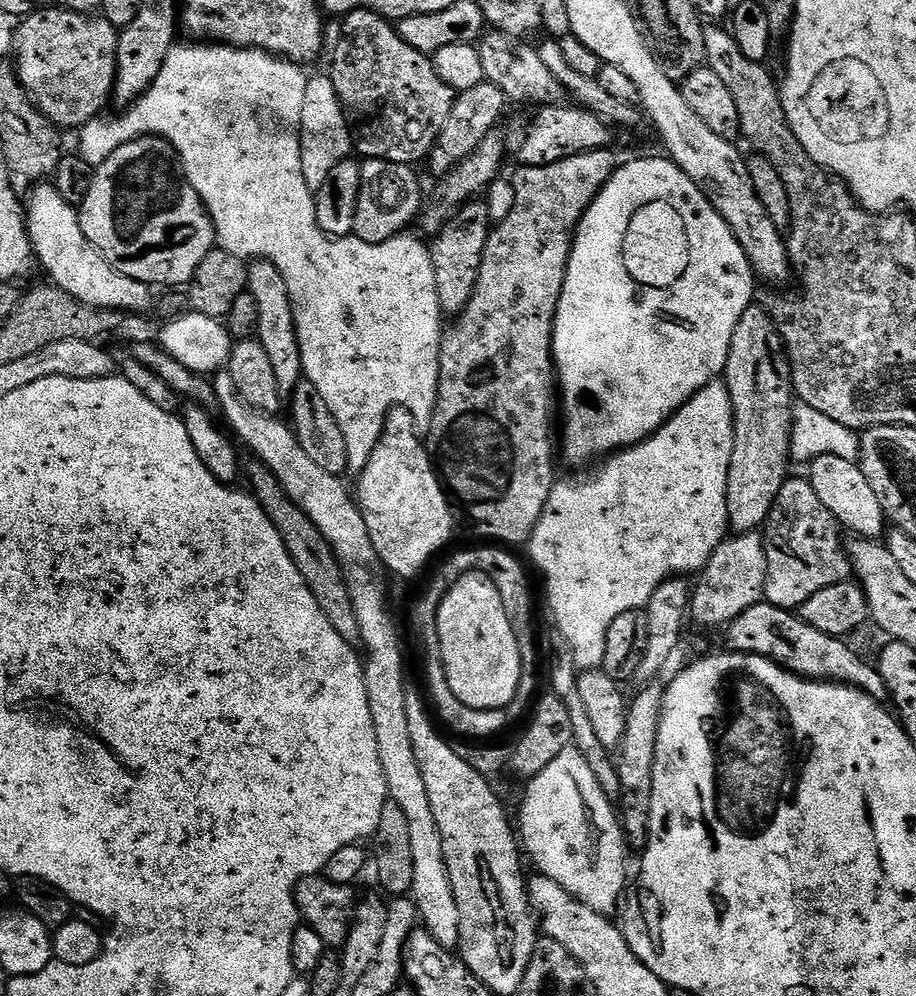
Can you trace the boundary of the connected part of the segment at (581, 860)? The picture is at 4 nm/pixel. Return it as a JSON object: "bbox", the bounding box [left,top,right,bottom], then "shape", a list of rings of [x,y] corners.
{"bbox":[518,746,626,914],"shape":[[[569,746],[546,766],[538,775],[527,781],[524,801],[520,804],[520,824],[518,820],[518,840],[523,851],[536,863],[535,871],[539,875],[558,882],[575,900],[581,900],[586,906],[601,914],[617,911],[626,892],[624,884],[624,852],[626,841],[613,801],[602,794],[602,786],[594,778],[586,758],[574,746]]]}

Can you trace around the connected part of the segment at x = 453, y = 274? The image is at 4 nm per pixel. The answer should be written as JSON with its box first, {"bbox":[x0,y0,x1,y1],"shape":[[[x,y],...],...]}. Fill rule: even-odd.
{"bbox":[431,202,490,314],"shape":[[[469,202],[452,217],[444,226],[443,232],[435,237],[436,245],[431,245],[432,265],[434,266],[434,282],[438,290],[438,302],[441,313],[459,314],[472,300],[472,292],[475,289],[477,280],[480,279],[480,263],[484,261],[484,249],[488,247],[488,237],[490,235],[490,224],[488,228],[488,208],[480,202]]]}

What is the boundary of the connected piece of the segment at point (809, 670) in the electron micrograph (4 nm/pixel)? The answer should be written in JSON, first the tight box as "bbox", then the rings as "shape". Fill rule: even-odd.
{"bbox":[723,602,888,702],"shape":[[[767,602],[755,604],[734,622],[723,629],[723,647],[729,652],[741,652],[751,656],[761,656],[780,664],[795,676],[817,682],[835,682],[849,688],[857,688],[873,699],[884,702],[888,700],[888,691],[882,682],[882,674],[875,663],[867,664],[854,649],[848,645],[847,639],[830,634],[822,634],[822,630],[814,630],[812,626],[800,620],[795,611],[779,608]]]}

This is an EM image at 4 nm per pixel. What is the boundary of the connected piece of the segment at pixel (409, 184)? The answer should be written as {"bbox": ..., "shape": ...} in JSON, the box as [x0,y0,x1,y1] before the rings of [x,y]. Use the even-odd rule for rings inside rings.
{"bbox":[353,159,422,244],"shape":[[[365,159],[360,164],[360,193],[354,214],[353,233],[362,242],[380,244],[401,235],[408,223],[415,221],[422,211],[420,184],[413,169],[406,164],[392,164],[389,160]]]}

